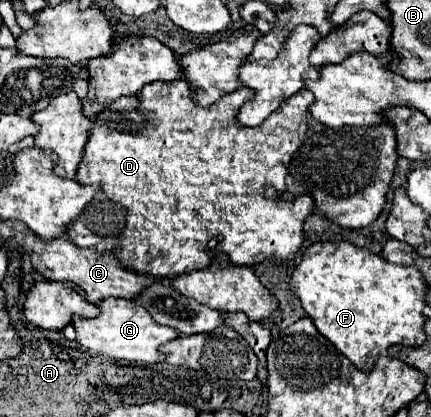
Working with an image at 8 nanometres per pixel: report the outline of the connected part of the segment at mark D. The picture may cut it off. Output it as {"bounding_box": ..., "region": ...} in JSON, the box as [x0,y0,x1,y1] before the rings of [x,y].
{"bounding_box":[66,79,312,279],"region":[[[184,79],[170,81],[170,83],[156,81],[156,83],[150,83],[150,85],[144,85],[136,95],[128,95],[128,97],[116,99],[116,103],[110,103],[108,109],[104,109],[100,115],[94,117],[92,135],[88,137],[88,147],[84,147],[84,159],[80,161],[80,167],[76,171],[76,181],[84,183],[84,185],[98,183],[100,185],[100,193],[96,193],[92,203],[88,203],[88,207],[82,211],[82,219],[76,219],[76,223],[72,227],[68,227],[68,231],[66,231],[68,239],[74,245],[80,245],[80,247],[92,247],[94,245],[94,247],[98,247],[100,253],[104,249],[112,251],[116,255],[118,263],[122,263],[122,267],[128,269],[128,271],[142,273],[142,275],[154,275],[154,277],[168,277],[168,279],[174,279],[176,275],[208,267],[210,265],[210,257],[204,253],[204,249],[206,249],[206,243],[212,237],[218,237],[218,235],[222,237],[220,251],[228,255],[228,261],[232,265],[254,265],[254,263],[260,263],[264,259],[292,259],[296,255],[296,251],[300,249],[300,245],[302,245],[302,223],[312,213],[312,199],[308,195],[300,195],[296,201],[282,201],[276,195],[276,187],[284,189],[284,179],[286,179],[286,173],[288,173],[290,157],[296,153],[296,149],[306,139],[306,131],[308,131],[306,117],[308,117],[308,107],[312,103],[312,93],[308,89],[298,91],[296,95],[286,99],[258,127],[244,127],[244,125],[236,123],[236,111],[238,113],[242,103],[252,97],[252,91],[248,87],[240,87],[234,93],[224,95],[218,103],[210,107],[196,105],[190,95],[192,95],[190,85]]]}

